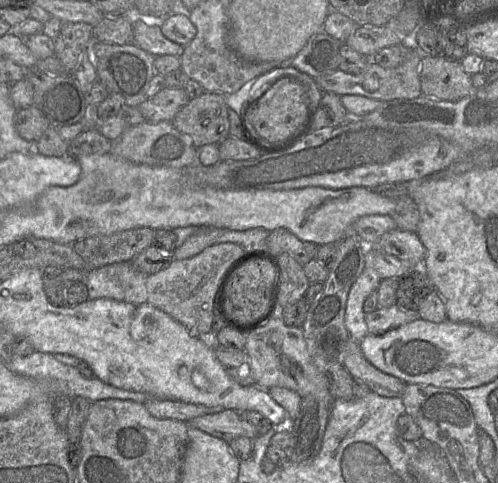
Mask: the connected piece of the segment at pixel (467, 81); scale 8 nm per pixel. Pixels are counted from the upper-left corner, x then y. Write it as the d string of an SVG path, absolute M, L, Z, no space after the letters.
M443 55L422 57L420 83L422 94L434 99L456 101L473 92L471 76L462 69L460 62L450 61Z

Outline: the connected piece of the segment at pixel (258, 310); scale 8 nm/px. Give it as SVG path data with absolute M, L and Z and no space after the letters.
M251 259L240 266L230 277L223 298L224 316L242 328L255 328L262 324L270 313L275 297L274 268L264 259Z

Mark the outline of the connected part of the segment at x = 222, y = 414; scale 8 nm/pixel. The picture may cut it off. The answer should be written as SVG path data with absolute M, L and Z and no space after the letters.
M231 409L198 416L186 423L188 426L197 428L227 443L238 437L246 437L254 440L259 436L258 430L254 425L242 420L238 412Z

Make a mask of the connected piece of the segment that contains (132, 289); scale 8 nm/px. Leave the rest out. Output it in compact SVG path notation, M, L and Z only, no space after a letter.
M225 242L208 246L197 255L177 260L174 259L171 264L159 272L147 275L136 270L131 262L119 262L116 264L116 275L120 285L125 292L125 300L132 304L150 304L165 312L173 319L184 325L193 335L204 338L211 347L218 347L215 336L212 336L212 324L214 318L214 307L222 284L229 271L238 263L242 262L250 255L252 250L245 251L240 245Z

